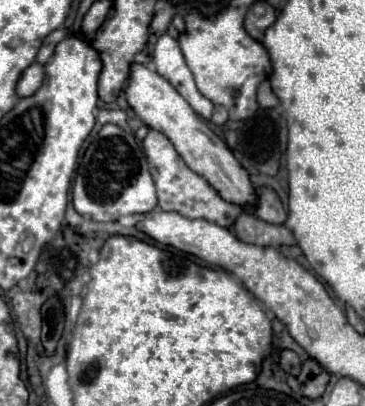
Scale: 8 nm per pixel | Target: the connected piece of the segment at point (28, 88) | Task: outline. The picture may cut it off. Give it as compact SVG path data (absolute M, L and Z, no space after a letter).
M32 63L20 77L18 81L18 97L30 97L40 85L42 85L42 79L44 79L44 67L40 63Z

